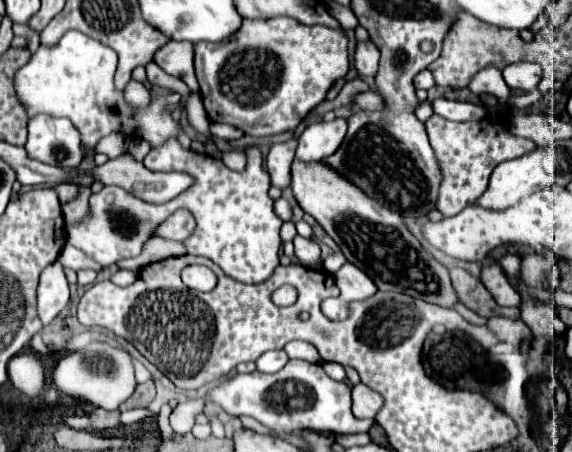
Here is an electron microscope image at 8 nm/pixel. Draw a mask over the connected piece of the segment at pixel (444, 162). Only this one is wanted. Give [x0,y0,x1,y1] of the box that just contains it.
[425,115,535,217]

